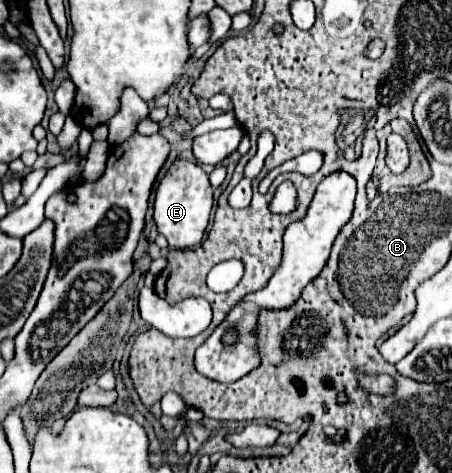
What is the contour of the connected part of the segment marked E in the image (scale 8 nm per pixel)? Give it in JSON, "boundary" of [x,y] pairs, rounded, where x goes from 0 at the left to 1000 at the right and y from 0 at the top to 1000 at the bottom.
{"boundary":[[[398,332],[385,336],[372,366],[350,387],[341,421],[341,471],[350,480],[350,493],[367,501],[381,526],[420,526],[447,510],[473,429],[469,408],[473,404],[460,383],[460,370],[442,349]]]}

